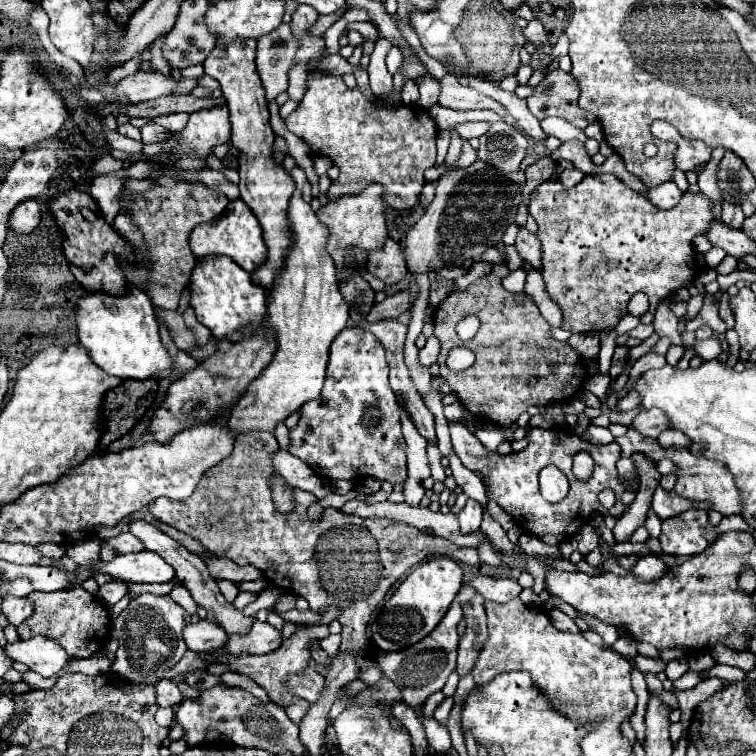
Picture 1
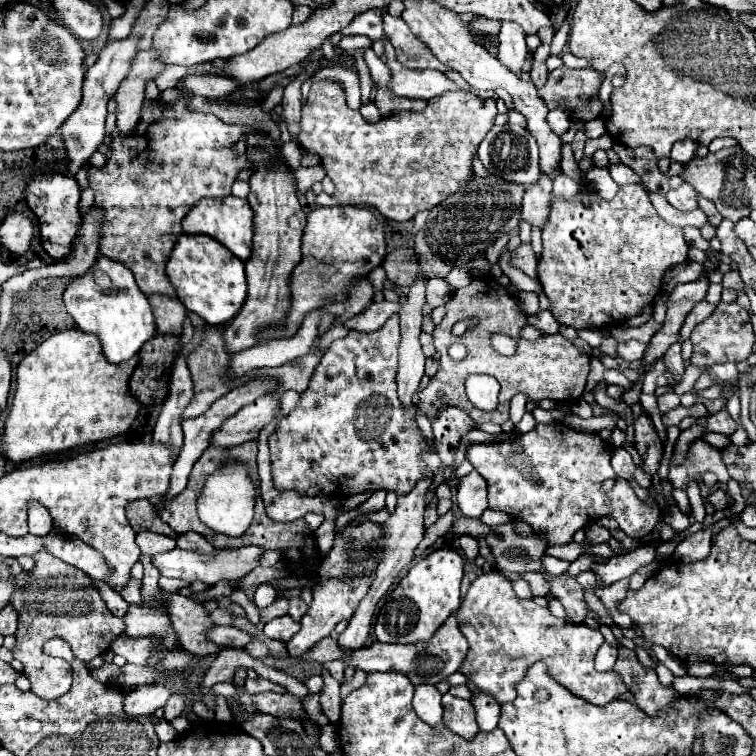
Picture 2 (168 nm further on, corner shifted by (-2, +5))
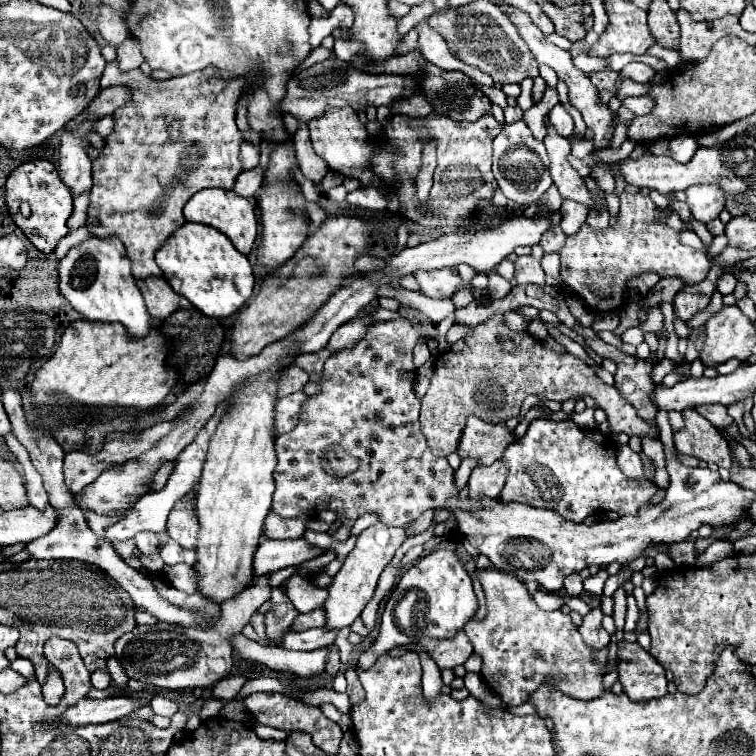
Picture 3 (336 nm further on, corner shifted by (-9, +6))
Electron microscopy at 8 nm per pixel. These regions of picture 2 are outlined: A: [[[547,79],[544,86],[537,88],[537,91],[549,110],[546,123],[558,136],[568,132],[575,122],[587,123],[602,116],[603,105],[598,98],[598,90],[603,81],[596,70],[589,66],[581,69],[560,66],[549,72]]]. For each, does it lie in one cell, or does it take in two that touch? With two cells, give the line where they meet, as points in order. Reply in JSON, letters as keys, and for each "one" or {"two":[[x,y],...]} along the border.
{"A":{"two":[[549,110],[559,108],[573,122]]}}

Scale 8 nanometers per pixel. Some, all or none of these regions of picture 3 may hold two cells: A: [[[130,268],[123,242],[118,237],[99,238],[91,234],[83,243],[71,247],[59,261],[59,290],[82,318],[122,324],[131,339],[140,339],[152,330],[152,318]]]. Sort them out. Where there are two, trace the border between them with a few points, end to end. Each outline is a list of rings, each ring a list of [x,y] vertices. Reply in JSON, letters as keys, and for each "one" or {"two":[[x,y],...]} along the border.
{"A":"one"}

